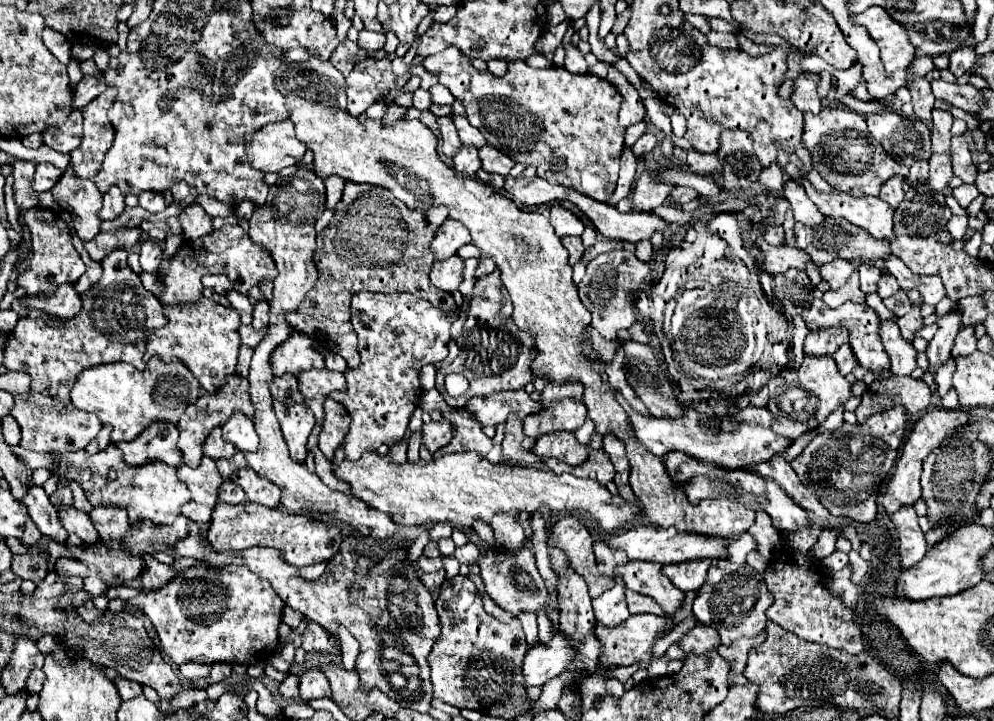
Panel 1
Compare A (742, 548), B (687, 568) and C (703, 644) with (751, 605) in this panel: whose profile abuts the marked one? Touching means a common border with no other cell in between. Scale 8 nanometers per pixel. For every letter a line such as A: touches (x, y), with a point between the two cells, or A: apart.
A: touches (733, 562)
B: touches (706, 575)
C: touches (715, 630)

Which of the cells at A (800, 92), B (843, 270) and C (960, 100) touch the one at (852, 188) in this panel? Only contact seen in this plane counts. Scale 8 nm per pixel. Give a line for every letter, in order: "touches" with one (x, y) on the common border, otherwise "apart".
A: touches (817, 113)
B: apart
C: apart

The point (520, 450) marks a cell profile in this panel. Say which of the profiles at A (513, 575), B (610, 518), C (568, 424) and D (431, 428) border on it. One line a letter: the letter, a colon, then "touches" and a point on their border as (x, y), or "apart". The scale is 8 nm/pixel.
A: apart
B: touches (521, 466)
C: touches (525, 433)
D: apart

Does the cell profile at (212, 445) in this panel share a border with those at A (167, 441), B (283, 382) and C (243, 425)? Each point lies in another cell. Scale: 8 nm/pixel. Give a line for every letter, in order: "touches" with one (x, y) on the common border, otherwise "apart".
A: apart
B: apart
C: touches (227, 441)

